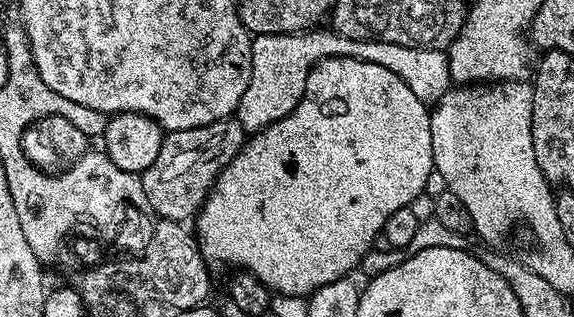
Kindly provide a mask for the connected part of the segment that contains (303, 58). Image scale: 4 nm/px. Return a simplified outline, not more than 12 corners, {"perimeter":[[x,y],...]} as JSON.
{"perimeter":[[256,35],[235,118],[252,134],[290,113],[329,57],[384,66],[431,106],[444,49],[339,35]]}

